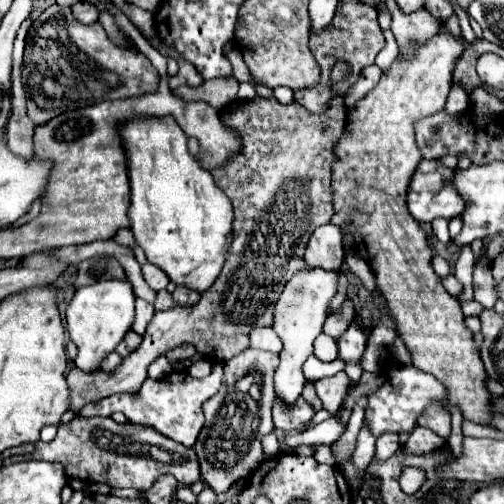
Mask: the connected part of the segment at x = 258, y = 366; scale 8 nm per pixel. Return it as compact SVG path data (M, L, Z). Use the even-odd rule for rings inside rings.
M244 350L240 352L236 358L228 360L224 364L224 386L220 388L218 394L214 394L212 398L208 398L208 402L204 402L204 416L206 416L206 424L204 430L200 432L194 452L200 460L200 470L202 470L202 480L208 482L208 486L212 486L214 492L226 492L238 478L248 478L258 466L260 466L260 440L262 436L270 434L274 430L272 424L272 400L274 400L274 372L278 366L278 354L272 352L262 352L262 350Z

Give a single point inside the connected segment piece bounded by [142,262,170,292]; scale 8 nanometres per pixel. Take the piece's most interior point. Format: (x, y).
(156, 279)

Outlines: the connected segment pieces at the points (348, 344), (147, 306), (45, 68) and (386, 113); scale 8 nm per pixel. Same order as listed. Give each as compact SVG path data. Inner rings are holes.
M350 326L340 338L338 338L338 358L344 360L344 372L348 374L348 378L352 382L358 382L362 376L362 366L360 366L360 358L366 350L368 344L368 336L362 334L362 330L358 330L356 326Z
M136 298L136 318L134 318L134 324L132 324L132 330L138 332L138 334L144 334L150 318L154 316L154 306L150 302L144 302L142 298Z
M58 4L48 6L28 30L22 84L26 90L26 112L36 126L68 110L78 110L96 102L156 92L158 80L158 70L144 54L114 46L100 22L84 26L72 16L70 8Z
M436 34L424 46L418 48L416 58L412 62L396 60L388 72L382 74L380 82L374 90L362 98L354 112L350 114L348 132L342 134L340 142L336 144L338 162L334 164L332 176L332 190L334 190L334 216L332 224L344 226L350 224L354 234L354 248L352 252L362 256L376 276L376 284L384 294L390 314L398 324L398 334L402 336L404 344L412 352L412 364L428 374L436 374L436 378L448 388L450 402L462 408L464 420L472 420L476 424L490 420L490 392L484 386L486 372L478 354L478 346L472 340L472 332L464 328L464 316L460 304L454 296L450 296L440 278L434 274L430 260L432 248L428 246L426 232L422 226L408 214L406 194L412 182L412 172L416 172L422 154L416 146L414 138L414 122L424 116L432 116L440 112L446 104L450 86L452 86L452 70L454 62L462 54L462 42L448 34Z

